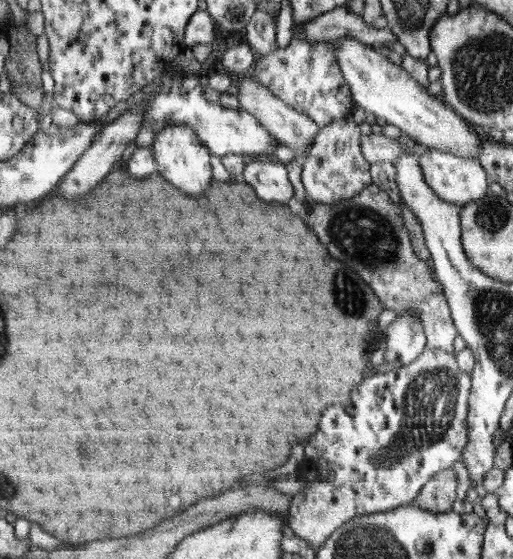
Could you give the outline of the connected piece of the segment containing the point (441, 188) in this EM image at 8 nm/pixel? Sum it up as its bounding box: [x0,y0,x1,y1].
[419,149,489,207]

